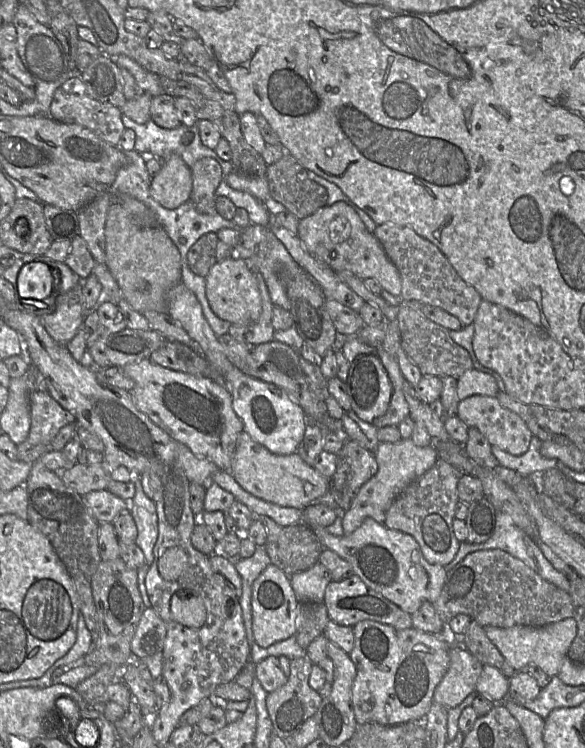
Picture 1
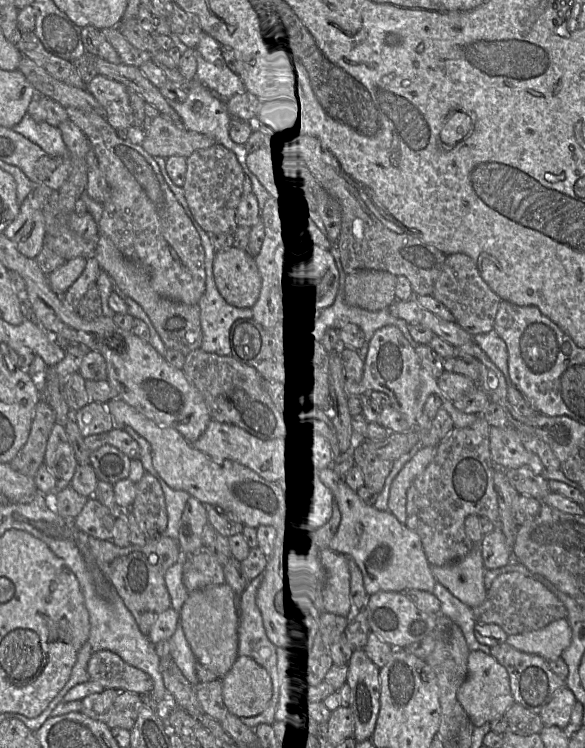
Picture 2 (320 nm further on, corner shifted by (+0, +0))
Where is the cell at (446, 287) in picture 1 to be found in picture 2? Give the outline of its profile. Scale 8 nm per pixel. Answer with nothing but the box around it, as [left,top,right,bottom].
[431,253,502,336]

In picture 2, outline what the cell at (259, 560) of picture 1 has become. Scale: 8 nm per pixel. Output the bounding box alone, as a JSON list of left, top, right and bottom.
[238,572,280,729]

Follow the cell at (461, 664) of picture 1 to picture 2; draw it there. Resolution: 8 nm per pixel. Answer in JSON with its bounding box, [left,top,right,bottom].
[457,651,515,727]

